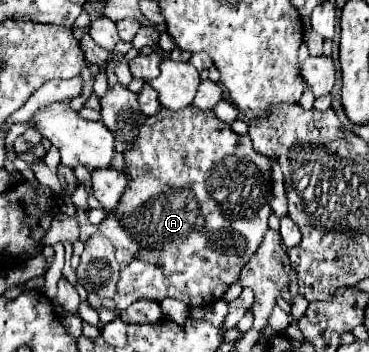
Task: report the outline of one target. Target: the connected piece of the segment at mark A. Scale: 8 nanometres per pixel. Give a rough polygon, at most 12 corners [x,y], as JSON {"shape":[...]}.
{"shape":[[215,113],[149,117],[99,225],[113,297],[221,299],[269,159]]}

